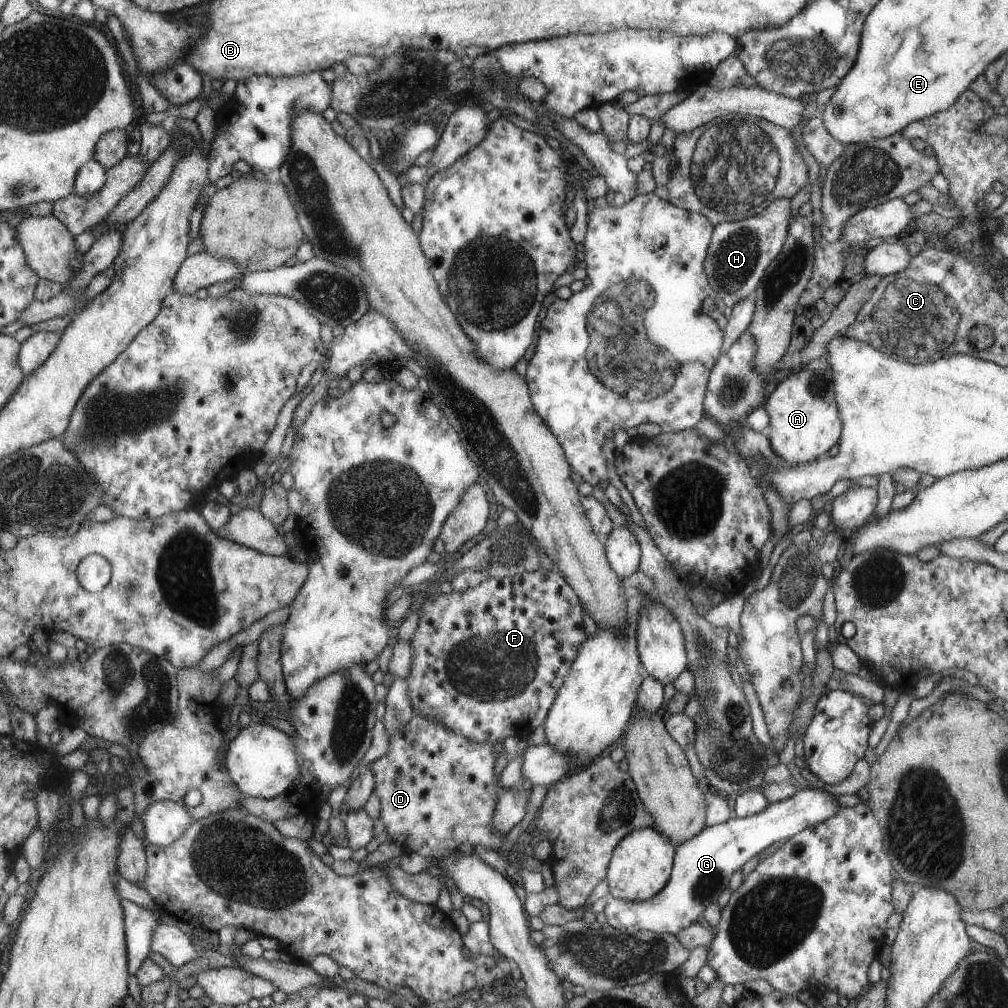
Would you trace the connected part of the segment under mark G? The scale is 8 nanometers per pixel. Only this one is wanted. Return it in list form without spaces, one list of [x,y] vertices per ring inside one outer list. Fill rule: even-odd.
[[[798,788],[790,797],[783,800],[769,803],[761,812],[753,816],[728,818],[725,822],[705,826],[695,837],[688,838],[681,844],[675,846],[675,859],[672,862],[672,870],[667,884],[655,896],[647,901],[624,901],[621,899],[608,898],[604,906],[603,914],[606,923],[618,931],[633,934],[639,931],[649,931],[654,933],[667,933],[674,935],[681,929],[687,928],[695,923],[695,920],[701,916],[701,912],[709,906],[716,904],[719,894],[728,888],[733,872],[740,869],[743,863],[747,862],[753,855],[757,855],[764,848],[767,848],[773,842],[784,842],[795,833],[807,827],[812,827],[821,821],[837,814],[841,809],[835,795],[832,791],[822,791],[812,788]]]

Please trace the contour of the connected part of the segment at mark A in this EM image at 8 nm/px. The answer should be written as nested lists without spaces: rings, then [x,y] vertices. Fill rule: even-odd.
[[[821,355],[788,374],[767,394],[763,406],[769,422],[764,431],[770,448],[787,466],[815,460],[839,441],[843,423],[833,390],[832,370]]]

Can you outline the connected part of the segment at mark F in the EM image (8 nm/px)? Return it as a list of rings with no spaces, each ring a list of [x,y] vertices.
[[[539,568],[510,577],[495,578],[487,576],[477,586],[460,591],[452,590],[449,593],[437,592],[431,595],[418,610],[417,627],[410,638],[410,647],[412,648],[411,664],[409,674],[404,679],[407,682],[407,696],[412,710],[425,717],[433,717],[450,731],[455,731],[465,738],[470,738],[473,742],[490,745],[495,744],[497,740],[507,738],[507,736],[517,736],[517,728],[521,728],[527,722],[529,722],[529,732],[535,726],[539,726],[543,722],[543,716],[547,716],[557,689],[561,686],[567,671],[572,666],[572,662],[576,660],[580,646],[584,644],[583,638],[585,638],[585,634],[583,634],[583,618],[581,618],[582,604],[579,604],[578,596],[573,594],[574,590],[571,590],[567,583],[557,570],[550,571],[549,569]]]

